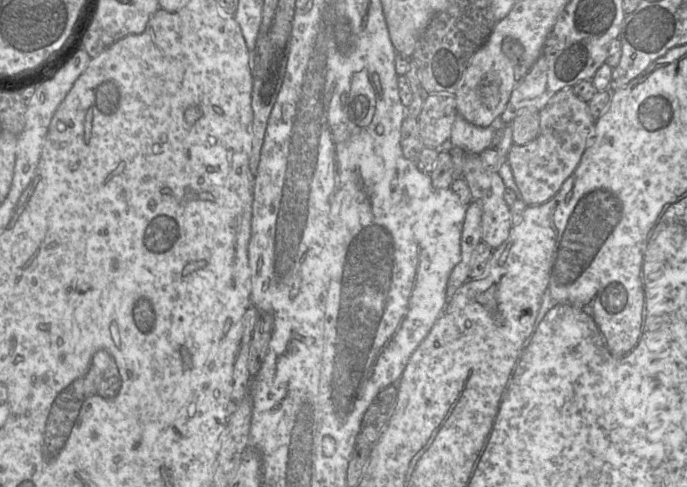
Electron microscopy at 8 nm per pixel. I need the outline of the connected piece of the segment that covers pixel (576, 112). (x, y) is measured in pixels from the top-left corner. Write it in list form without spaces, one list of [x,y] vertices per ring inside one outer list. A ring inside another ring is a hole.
[[[573,87],[558,91],[540,110],[539,133],[525,145],[513,144],[507,155],[515,182],[521,193],[522,200],[529,205],[539,205],[551,199],[562,187],[563,183],[577,168],[582,154],[589,145],[594,132],[596,119],[590,113],[589,105],[573,90]]]

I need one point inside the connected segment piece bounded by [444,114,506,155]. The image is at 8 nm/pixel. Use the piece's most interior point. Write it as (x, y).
(473, 139)

